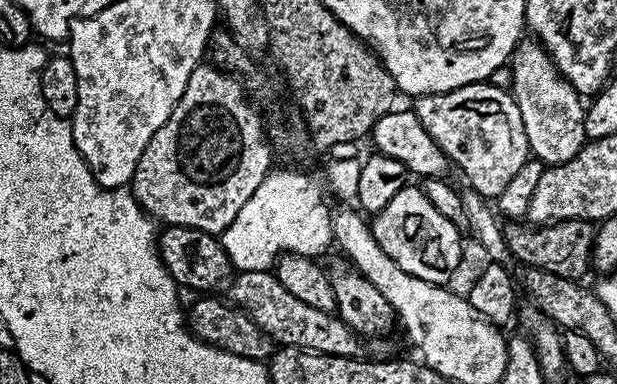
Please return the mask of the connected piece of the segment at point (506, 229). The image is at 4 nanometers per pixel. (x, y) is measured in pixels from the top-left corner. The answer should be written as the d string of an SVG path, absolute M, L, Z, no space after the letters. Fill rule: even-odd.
M562 220L535 228L528 224L508 224L503 227L504 238L515 261L524 262L525 267L575 280L583 279L583 274L589 273L596 231L597 227L586 220Z

